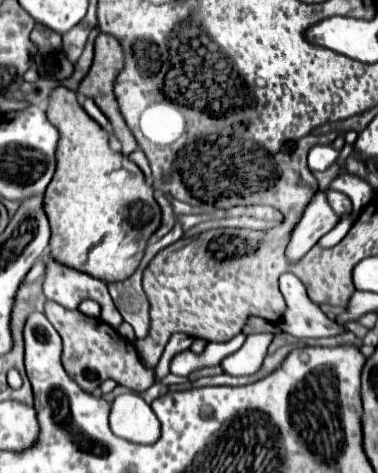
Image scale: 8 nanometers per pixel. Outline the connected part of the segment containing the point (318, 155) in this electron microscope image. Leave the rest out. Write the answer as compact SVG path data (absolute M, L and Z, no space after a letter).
M315 145L309 151L307 165L311 171L325 171L331 163L337 161L337 155L339 155L339 151L333 149L331 145Z

